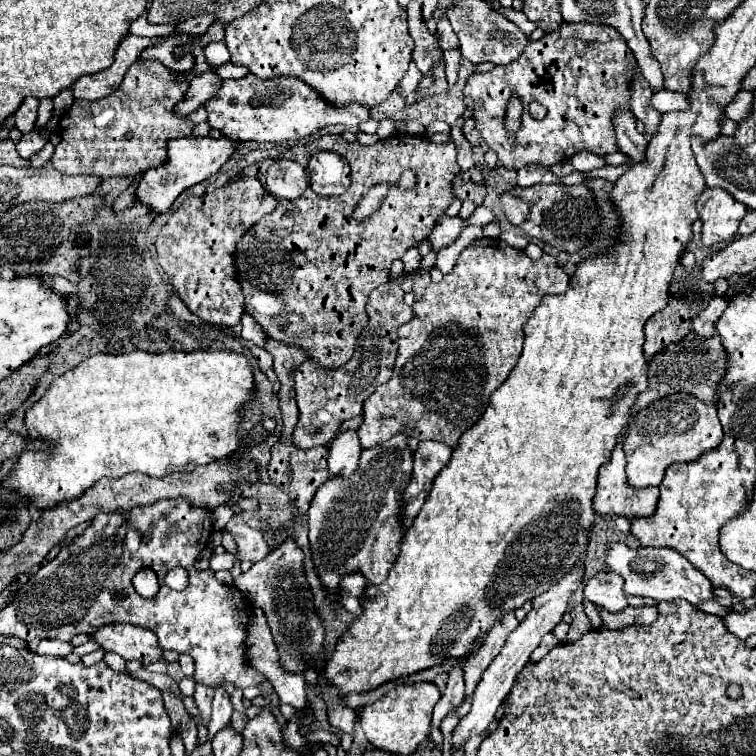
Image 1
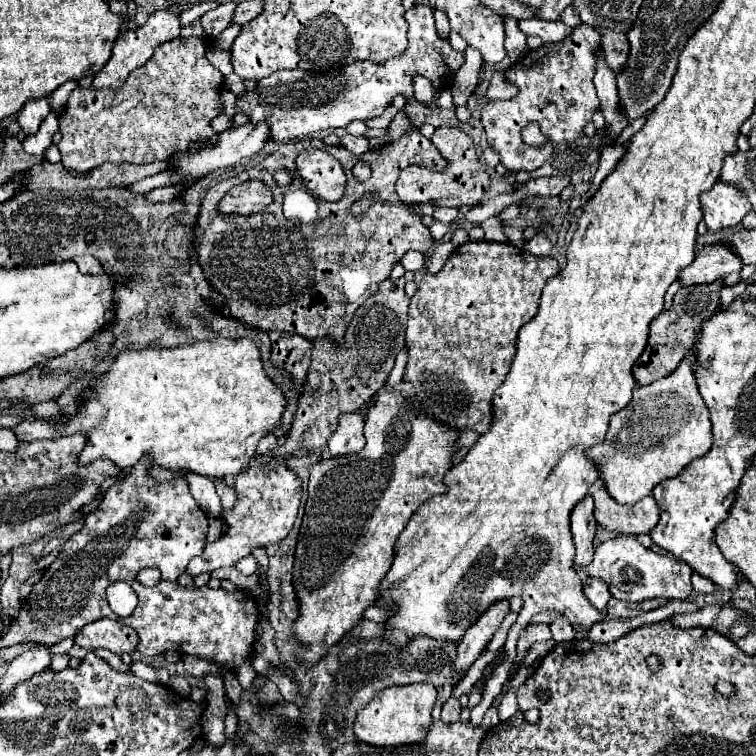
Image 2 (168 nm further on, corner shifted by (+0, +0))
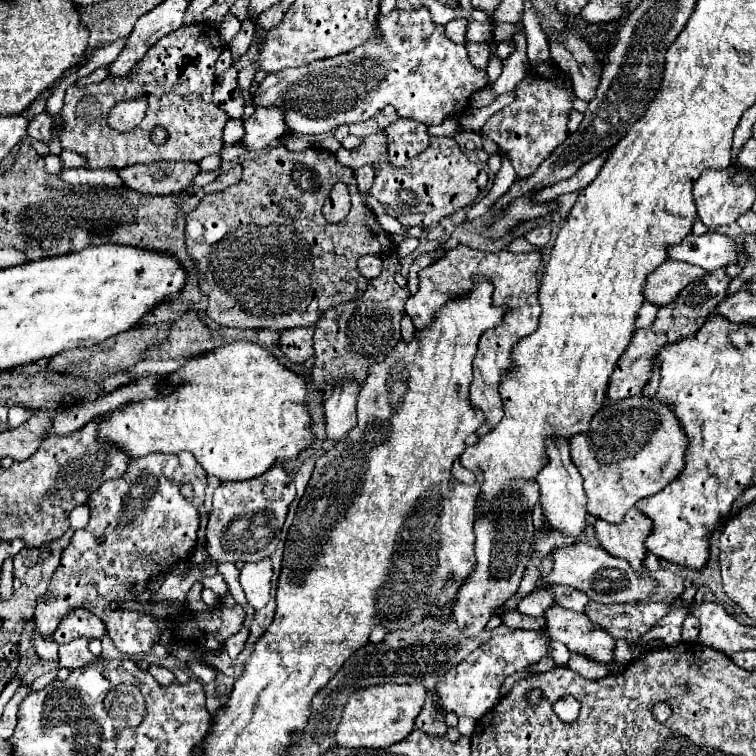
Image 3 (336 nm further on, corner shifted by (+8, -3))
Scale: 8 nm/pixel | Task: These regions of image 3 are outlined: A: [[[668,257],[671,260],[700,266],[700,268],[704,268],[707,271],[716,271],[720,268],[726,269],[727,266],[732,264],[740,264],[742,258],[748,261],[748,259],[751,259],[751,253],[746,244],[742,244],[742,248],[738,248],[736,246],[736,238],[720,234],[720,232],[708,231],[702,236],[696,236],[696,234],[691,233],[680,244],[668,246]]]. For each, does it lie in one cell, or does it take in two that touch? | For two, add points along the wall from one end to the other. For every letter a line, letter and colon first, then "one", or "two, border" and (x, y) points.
A: one

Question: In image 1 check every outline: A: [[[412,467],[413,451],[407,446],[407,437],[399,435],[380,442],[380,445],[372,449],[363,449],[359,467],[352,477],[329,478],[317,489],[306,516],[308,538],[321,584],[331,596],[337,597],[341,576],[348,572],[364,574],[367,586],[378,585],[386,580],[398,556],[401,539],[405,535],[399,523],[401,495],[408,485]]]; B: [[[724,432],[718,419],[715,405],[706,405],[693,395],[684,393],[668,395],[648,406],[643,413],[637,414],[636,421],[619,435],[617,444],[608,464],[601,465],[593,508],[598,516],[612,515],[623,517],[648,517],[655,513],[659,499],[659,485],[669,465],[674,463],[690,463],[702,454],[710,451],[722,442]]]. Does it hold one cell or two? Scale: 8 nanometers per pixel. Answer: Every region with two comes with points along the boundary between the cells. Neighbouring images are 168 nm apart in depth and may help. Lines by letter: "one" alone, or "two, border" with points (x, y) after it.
A: one
B: two, border (626, 429), (622, 448), (626, 461), (625, 474), (627, 481), (633, 487), (658, 486)

